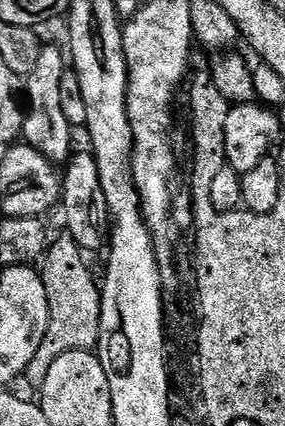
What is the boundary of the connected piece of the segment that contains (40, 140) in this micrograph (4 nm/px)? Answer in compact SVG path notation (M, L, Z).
M45 45L33 67L26 76L26 90L30 100L30 110L23 117L20 128L24 134L25 145L33 147L40 155L46 156L48 162L55 166L65 165L72 154L72 127L66 122L60 104L60 80L66 69L65 53L56 47Z

